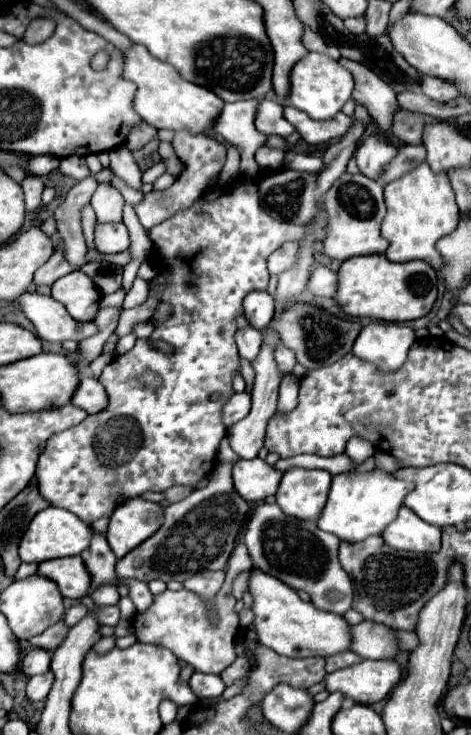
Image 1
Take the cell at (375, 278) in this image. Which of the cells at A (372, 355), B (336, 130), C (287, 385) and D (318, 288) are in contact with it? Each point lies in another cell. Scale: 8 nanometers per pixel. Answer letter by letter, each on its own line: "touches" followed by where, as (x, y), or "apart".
A: touches (389, 321)
B: apart
C: apart
D: touches (336, 283)

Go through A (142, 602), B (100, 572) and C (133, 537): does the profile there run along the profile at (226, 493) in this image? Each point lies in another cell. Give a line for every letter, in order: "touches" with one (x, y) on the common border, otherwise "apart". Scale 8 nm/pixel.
A: touches (133, 579)
B: touches (115, 570)
C: touches (149, 537)

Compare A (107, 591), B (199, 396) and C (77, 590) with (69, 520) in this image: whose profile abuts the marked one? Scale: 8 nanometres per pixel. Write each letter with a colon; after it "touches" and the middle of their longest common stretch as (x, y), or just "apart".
A: apart
B: touches (71, 512)
C: touches (59, 557)

